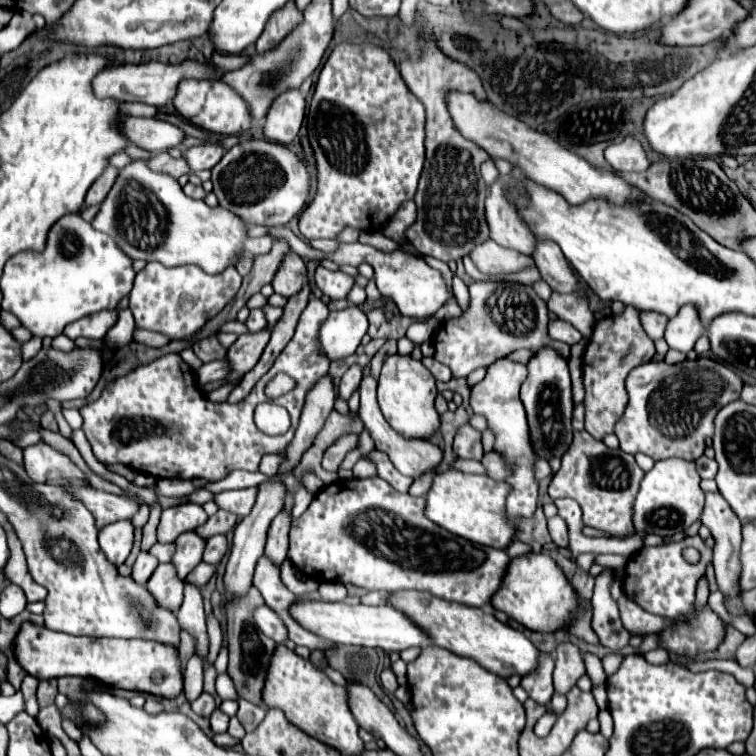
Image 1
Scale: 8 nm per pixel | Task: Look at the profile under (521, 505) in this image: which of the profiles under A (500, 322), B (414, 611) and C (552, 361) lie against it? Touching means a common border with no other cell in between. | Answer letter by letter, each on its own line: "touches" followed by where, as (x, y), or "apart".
A: touches (496, 360)
B: apart
C: touches (526, 413)

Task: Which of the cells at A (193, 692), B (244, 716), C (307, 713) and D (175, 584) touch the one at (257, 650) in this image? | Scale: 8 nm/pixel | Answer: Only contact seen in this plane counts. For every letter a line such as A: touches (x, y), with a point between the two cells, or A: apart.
A: apart
B: touches (250, 701)
C: touches (266, 675)
D: apart

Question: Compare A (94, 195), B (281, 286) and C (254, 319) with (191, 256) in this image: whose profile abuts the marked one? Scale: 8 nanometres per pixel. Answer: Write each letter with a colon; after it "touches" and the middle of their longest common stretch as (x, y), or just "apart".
A: touches (110, 189)
B: apart
C: apart

